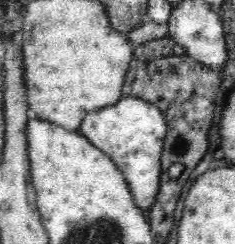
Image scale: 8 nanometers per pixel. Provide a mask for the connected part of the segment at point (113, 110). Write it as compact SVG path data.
M121 98L113 106L87 114L78 131L118 166L126 178L135 204L146 214L156 201L162 175L162 153L167 124L159 108L141 98Z

